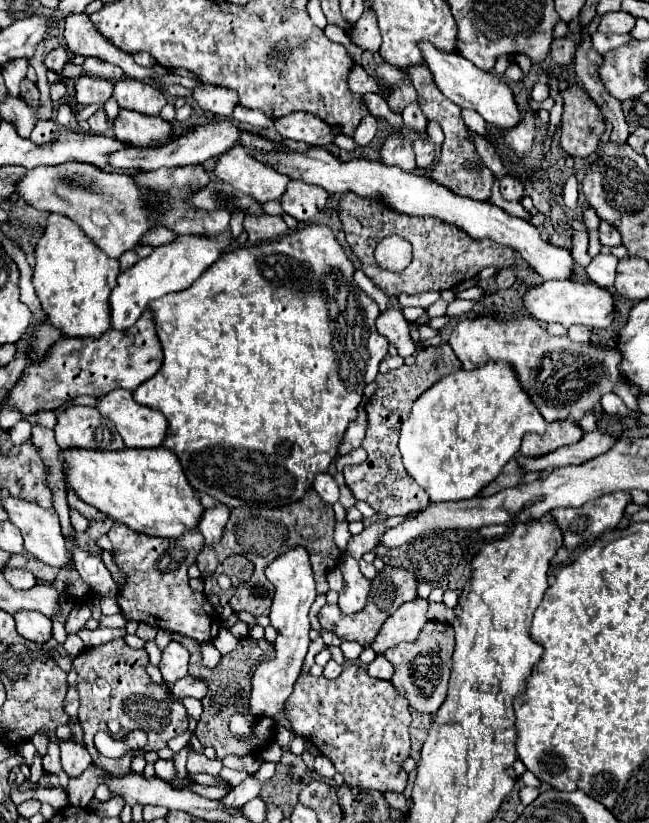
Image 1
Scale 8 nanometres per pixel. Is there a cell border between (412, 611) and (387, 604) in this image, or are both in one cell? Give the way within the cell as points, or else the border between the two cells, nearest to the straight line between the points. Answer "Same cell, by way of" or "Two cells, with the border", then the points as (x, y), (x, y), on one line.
Two cells, with the border (370, 645), (373, 638), (379, 633), (385, 620), (391, 614), (394, 614), (399, 606), (416, 600), (418, 597)

